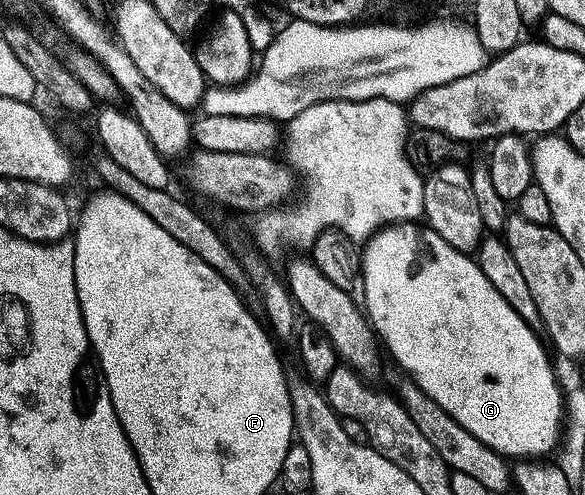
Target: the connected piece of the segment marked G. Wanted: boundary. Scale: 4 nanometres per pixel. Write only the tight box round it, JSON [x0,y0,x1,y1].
[361,223,566,461]

